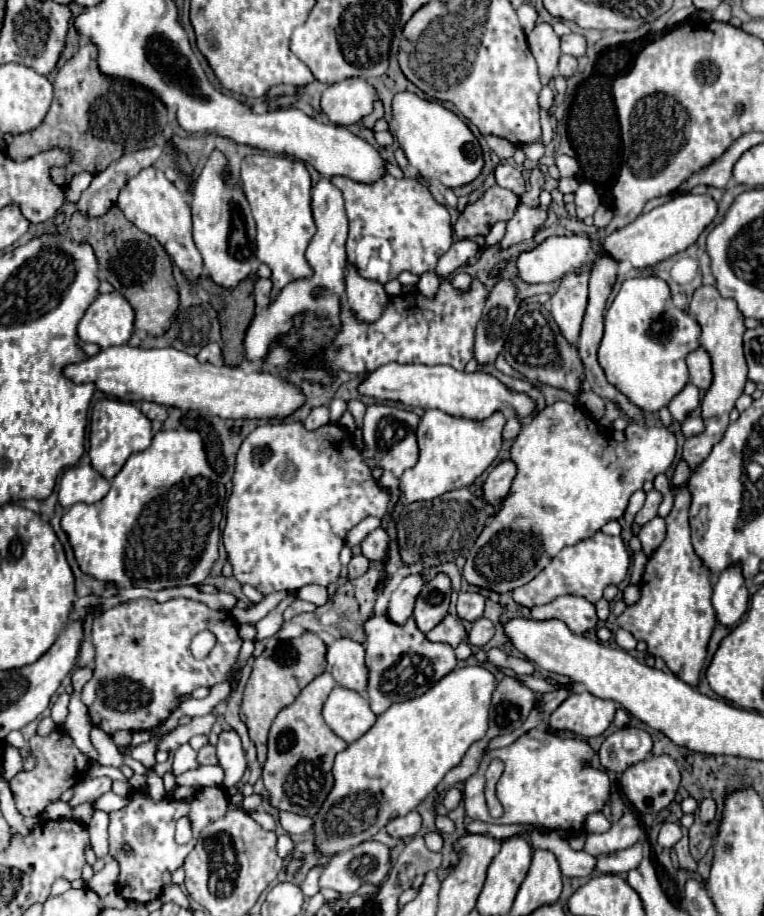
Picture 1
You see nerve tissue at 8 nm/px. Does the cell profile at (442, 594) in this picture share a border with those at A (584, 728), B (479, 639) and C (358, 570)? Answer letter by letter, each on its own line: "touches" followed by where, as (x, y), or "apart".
A: apart
B: apart
C: apart

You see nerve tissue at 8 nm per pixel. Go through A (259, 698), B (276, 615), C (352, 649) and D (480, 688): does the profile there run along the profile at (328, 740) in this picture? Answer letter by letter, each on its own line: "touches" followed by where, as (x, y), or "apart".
A: touches (285, 707)
B: apart
C: touches (333, 677)
D: touches (333, 780)

